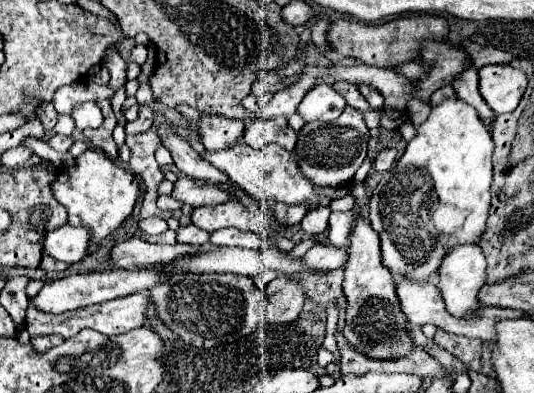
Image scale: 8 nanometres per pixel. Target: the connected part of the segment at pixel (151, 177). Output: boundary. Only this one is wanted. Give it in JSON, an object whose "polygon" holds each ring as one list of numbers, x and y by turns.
{"polygon":[[151,127,147,133,141,133,141,135,129,135,127,145,131,149,129,167,147,185,147,193,145,193,145,199,143,199,143,205,141,205,141,217,143,219,145,217,161,217,161,219,167,221,173,215,173,211,161,211,155,205,155,201,159,197,157,189,159,189,159,183,163,181,159,165,157,165,157,161,153,157,155,149,161,145,155,127]]}

